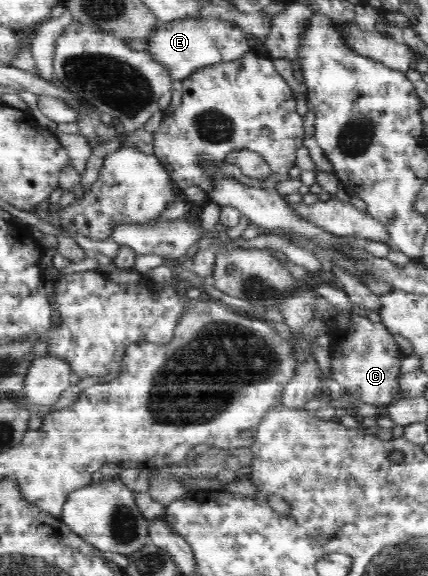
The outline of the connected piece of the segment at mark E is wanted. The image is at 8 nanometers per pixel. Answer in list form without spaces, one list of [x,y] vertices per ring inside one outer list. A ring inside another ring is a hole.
[[[190,17],[185,20],[162,22],[154,35],[146,40],[152,60],[166,66],[172,81],[190,77],[200,67],[210,67],[216,63],[228,63],[244,57],[252,45],[259,45],[259,39],[247,33],[236,23],[229,21],[206,21],[206,18]]]

